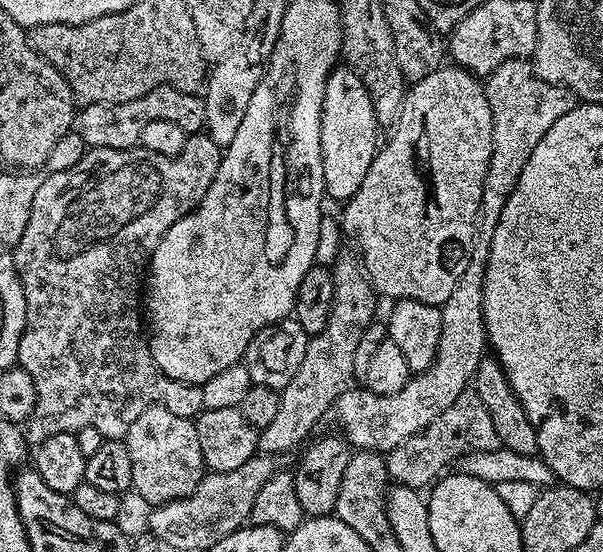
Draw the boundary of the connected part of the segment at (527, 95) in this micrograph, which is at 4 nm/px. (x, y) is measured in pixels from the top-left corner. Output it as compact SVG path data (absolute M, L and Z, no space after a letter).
M522 58L500 62L500 66L496 66L496 70L492 70L492 74L485 77L484 87L488 106L492 106L492 158L484 180L482 205L478 211L478 234L474 237L474 249L470 251L470 261L468 266L464 266L464 274L460 274L460 282L456 282L448 302L444 302L440 306L442 329L440 330L440 344L433 362L423 372L411 375L404 390L399 390L396 394L372 394L365 386L351 386L334 404L332 417L334 416L335 422L342 427L341 435L355 449L379 454L391 452L396 446L400 446L400 442L412 438L432 422L436 422L436 418L440 418L440 414L444 414L444 410L448 410L448 406L452 406L452 402L456 402L456 398L460 398L460 394L471 387L480 362L484 359L485 352L482 351L487 351L488 348L484 314L482 313L484 274L492 246L492 234L496 230L496 222L500 222L500 210L504 210L504 202L508 202L512 190L516 190L520 170L524 170L528 158L532 158L532 150L536 150L536 142L540 142L540 138L544 138L544 134L548 134L548 129L557 120L564 118L564 114L568 114L568 110L573 108L576 103L575 97L567 92L561 84L544 82L534 72L533 63Z

